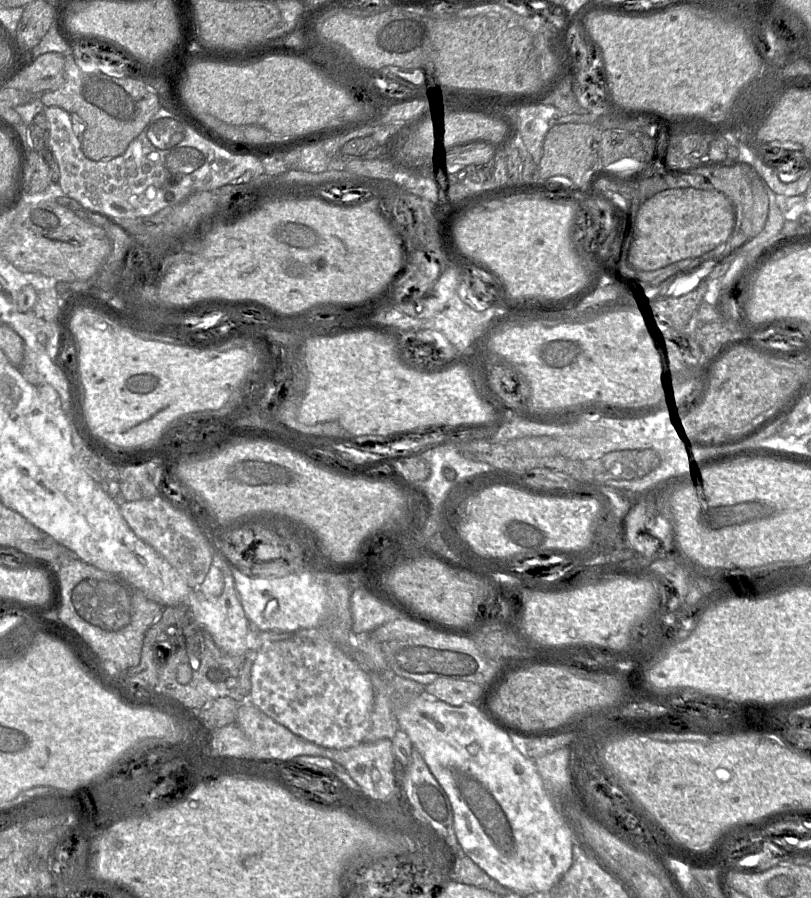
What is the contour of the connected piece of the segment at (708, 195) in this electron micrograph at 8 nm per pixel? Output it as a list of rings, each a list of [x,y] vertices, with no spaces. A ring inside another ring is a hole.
[[[673,188],[650,198],[637,215],[632,264],[640,271],[655,271],[685,260],[699,260],[730,244],[726,243],[735,226],[734,208],[729,198],[717,190]]]

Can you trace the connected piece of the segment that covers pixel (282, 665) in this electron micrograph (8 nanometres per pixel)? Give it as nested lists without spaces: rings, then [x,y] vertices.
[[[282,640],[262,646],[254,655],[247,701],[305,740],[345,749],[366,737],[374,690],[367,674],[333,644]]]

